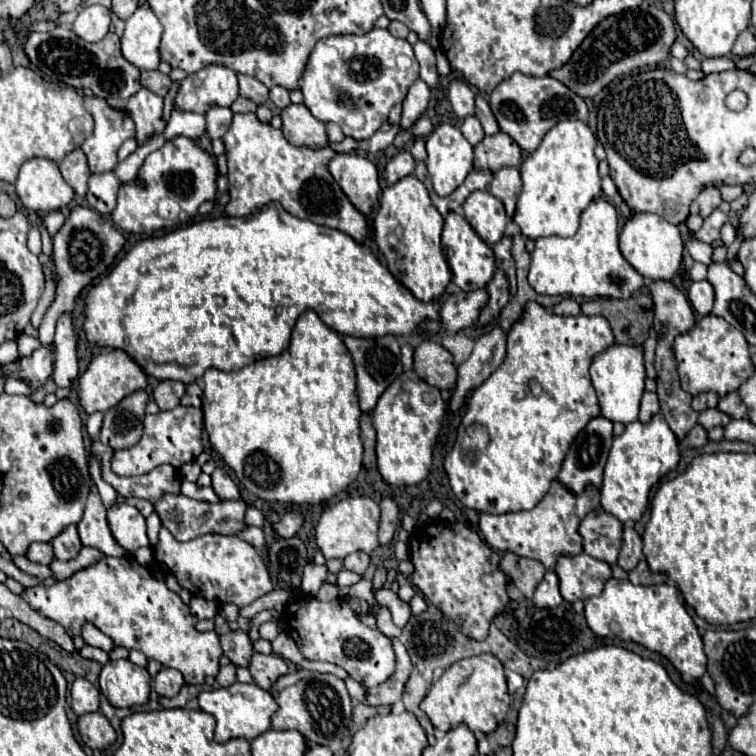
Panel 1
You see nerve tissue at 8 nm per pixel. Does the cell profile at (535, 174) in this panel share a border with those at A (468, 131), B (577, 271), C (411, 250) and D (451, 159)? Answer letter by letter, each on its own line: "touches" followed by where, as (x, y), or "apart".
A: apart
B: touches (578, 224)
C: apart
D: apart

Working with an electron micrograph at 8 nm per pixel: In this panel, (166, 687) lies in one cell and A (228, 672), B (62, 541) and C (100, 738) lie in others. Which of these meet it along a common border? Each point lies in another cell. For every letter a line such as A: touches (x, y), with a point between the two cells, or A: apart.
A: apart
B: apart
C: apart

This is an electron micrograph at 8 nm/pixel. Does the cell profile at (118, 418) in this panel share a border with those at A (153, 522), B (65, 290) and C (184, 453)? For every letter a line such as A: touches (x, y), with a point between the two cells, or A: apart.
A: apart
B: apart
C: touches (138, 440)

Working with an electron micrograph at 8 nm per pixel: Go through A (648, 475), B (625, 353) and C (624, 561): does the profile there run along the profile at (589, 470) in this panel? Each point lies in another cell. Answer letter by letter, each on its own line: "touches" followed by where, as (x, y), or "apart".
A: touches (605, 464)
B: touches (607, 419)
C: apart

